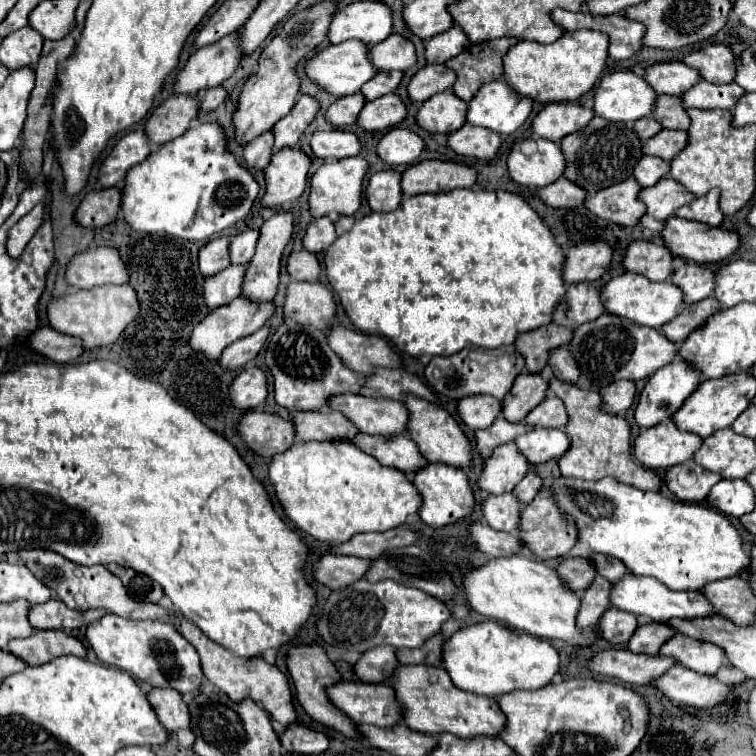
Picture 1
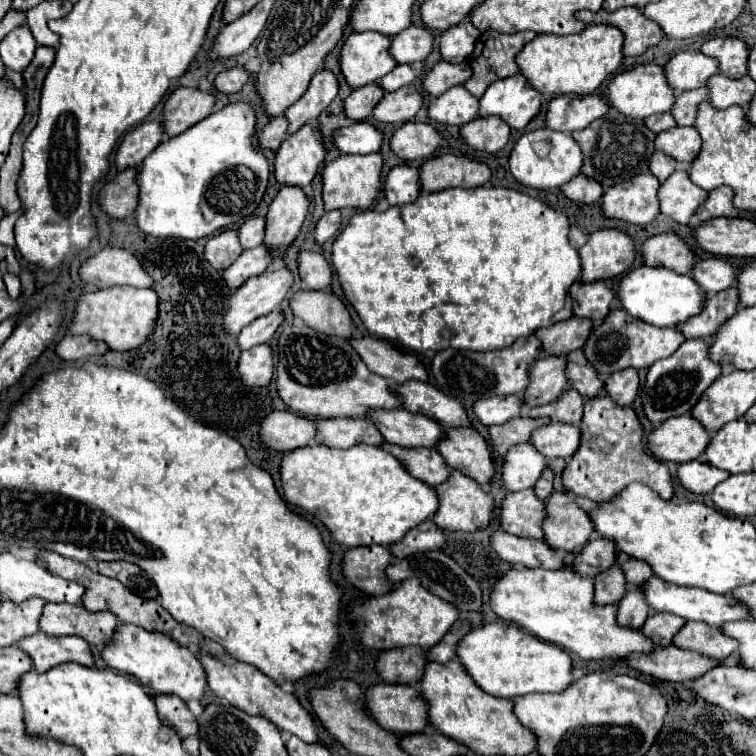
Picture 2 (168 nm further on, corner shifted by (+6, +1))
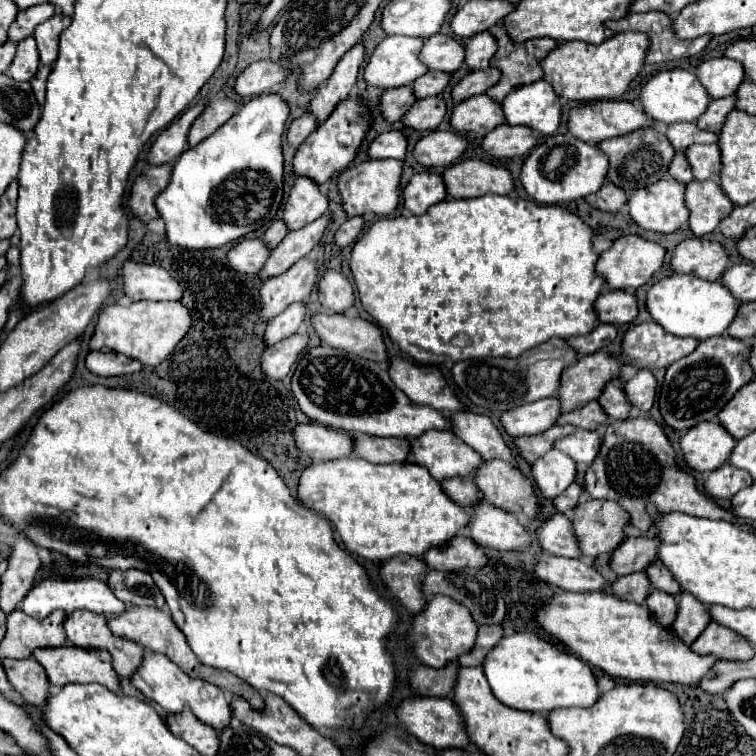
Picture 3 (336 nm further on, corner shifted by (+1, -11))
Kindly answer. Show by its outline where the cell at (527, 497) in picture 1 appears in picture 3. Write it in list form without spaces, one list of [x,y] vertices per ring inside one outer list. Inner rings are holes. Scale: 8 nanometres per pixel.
[[[574,482],[566,492],[562,492],[560,496],[556,496],[554,498],[554,506],[558,508],[558,512],[570,512],[578,504],[578,496],[582,494],[582,490],[584,488]]]

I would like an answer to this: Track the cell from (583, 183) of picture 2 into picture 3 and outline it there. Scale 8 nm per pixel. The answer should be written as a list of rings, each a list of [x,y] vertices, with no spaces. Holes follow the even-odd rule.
[[[606,182],[602,190],[586,196],[586,200],[602,212],[618,212],[626,204],[626,192],[622,188],[618,188],[616,184]]]

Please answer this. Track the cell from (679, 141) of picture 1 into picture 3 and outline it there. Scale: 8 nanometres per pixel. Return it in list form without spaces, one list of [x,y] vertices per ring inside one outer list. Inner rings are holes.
[[[694,144],[692,148],[686,148],[686,156],[696,180],[716,180],[720,176],[722,164],[720,148],[716,144]]]

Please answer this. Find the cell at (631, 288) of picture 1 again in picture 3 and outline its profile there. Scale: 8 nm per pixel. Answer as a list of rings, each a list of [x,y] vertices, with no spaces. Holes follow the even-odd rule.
[[[674,274],[656,282],[648,290],[646,306],[652,318],[664,326],[664,330],[676,336],[694,336],[698,340],[706,340],[712,336],[722,336],[728,330],[728,326],[734,322],[740,302],[718,280],[710,282],[692,274]]]

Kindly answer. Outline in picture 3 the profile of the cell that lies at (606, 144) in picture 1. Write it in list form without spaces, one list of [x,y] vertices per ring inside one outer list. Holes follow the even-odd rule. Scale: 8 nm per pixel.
[[[644,128],[644,130],[636,130],[626,136],[620,136],[620,138],[604,140],[598,144],[598,148],[604,150],[610,158],[608,180],[612,184],[624,188],[628,194],[636,192],[640,186],[646,188],[646,186],[658,182],[660,178],[664,178],[668,174],[668,166],[670,166],[674,154],[676,154],[670,140],[666,140],[666,134],[658,132],[656,128]]]

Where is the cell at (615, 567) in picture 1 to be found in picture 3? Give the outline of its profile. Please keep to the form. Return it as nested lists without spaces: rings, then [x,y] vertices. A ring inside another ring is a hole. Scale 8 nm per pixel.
[[[656,560],[654,564],[650,564],[646,568],[646,572],[648,572],[648,576],[652,580],[652,586],[656,590],[662,590],[662,592],[668,592],[668,594],[674,594],[674,596],[682,592],[680,584],[670,576],[670,570],[660,560]]]

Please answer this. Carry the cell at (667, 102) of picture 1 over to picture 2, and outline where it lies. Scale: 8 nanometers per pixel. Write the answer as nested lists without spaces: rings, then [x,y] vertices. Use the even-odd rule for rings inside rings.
[[[697,88],[697,90],[687,90],[687,92],[679,92],[677,100],[673,104],[671,114],[675,116],[677,126],[691,126],[695,120],[695,112],[697,106],[707,100],[707,88]]]

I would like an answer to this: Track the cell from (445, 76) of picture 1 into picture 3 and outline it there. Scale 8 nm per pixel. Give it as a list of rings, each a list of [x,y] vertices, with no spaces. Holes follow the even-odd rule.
[[[490,66],[490,70],[476,70],[468,74],[464,80],[460,80],[458,86],[452,90],[452,98],[456,102],[462,102],[466,98],[472,98],[476,94],[484,94],[488,88],[492,88],[500,80],[500,70]]]

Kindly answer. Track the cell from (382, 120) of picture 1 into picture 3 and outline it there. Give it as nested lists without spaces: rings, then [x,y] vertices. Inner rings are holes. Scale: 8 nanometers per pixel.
[[[430,96],[418,100],[410,112],[404,114],[404,126],[414,130],[434,130],[446,116],[446,102],[440,96]]]

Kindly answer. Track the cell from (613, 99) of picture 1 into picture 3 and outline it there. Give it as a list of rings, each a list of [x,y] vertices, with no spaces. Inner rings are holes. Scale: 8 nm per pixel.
[[[664,70],[656,76],[652,76],[646,86],[642,88],[642,108],[644,112],[654,118],[660,124],[672,124],[672,122],[696,122],[702,112],[706,112],[710,104],[710,96],[706,88],[702,88],[702,82],[696,78],[696,74],[688,70]]]

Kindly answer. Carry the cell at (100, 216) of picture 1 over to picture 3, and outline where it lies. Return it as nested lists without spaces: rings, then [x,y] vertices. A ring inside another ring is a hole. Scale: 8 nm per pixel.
[[[162,164],[162,166],[150,166],[142,176],[136,178],[130,190],[128,198],[128,208],[140,218],[142,222],[150,222],[158,218],[158,208],[154,204],[154,198],[168,186],[172,166]]]

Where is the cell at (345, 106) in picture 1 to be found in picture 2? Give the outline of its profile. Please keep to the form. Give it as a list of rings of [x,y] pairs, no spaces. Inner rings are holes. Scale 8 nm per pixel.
[[[367,84],[367,86],[353,90],[349,94],[349,98],[345,98],[345,102],[343,102],[345,116],[351,118],[351,120],[359,120],[359,122],[369,118],[371,110],[383,98],[383,94],[385,92],[377,84]]]

